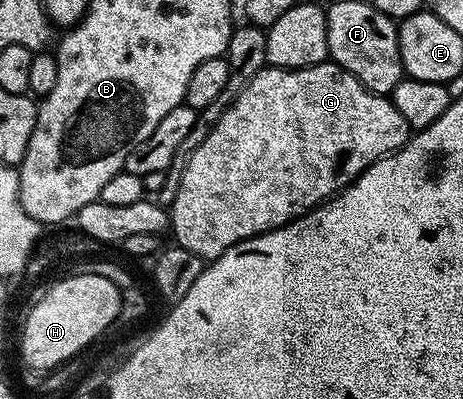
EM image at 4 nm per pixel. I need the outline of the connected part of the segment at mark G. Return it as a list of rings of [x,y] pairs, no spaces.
[[[326,61],[324,63],[316,63],[310,67],[271,67],[266,66],[265,70],[259,72],[257,76],[248,83],[243,89],[243,93],[239,93],[239,97],[236,101],[228,107],[223,113],[223,117],[219,117],[219,121],[213,124],[213,128],[209,131],[208,137],[203,141],[203,145],[199,145],[199,149],[195,149],[195,153],[191,153],[191,161],[187,161],[187,170],[183,173],[183,182],[179,184],[179,193],[175,197],[175,201],[171,205],[171,235],[174,235],[176,246],[187,249],[191,253],[195,253],[200,259],[206,261],[212,261],[218,259],[220,255],[227,249],[231,249],[235,244],[242,243],[244,239],[253,239],[257,235],[262,235],[265,231],[273,231],[277,227],[283,226],[285,223],[291,223],[294,219],[299,218],[301,215],[307,214],[312,211],[314,207],[330,200],[334,195],[345,190],[354,179],[358,179],[365,170],[367,170],[372,163],[379,161],[384,155],[390,155],[393,151],[399,150],[402,145],[411,137],[411,129],[407,125],[407,121],[403,121],[403,113],[399,113],[399,109],[395,109],[392,98],[376,95],[371,93],[365,88],[362,83],[356,79],[351,73],[347,73],[340,67],[339,64],[332,61]]]

